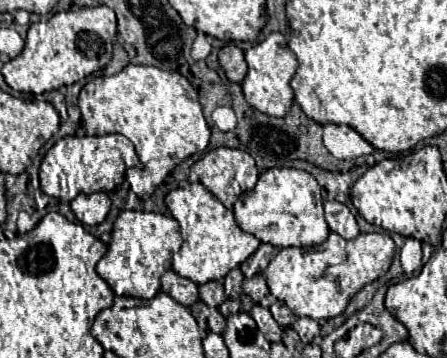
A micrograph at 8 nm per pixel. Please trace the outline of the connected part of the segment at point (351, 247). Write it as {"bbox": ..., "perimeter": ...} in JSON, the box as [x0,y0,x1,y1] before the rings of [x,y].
{"bbox":[264,232,394,320],"perimeter":[[[330,232],[328,240],[312,248],[282,248],[268,264],[264,276],[270,292],[288,304],[296,316],[328,320],[342,314],[352,296],[368,282],[384,276],[394,258],[394,242],[388,234],[360,234],[352,240]]]}

